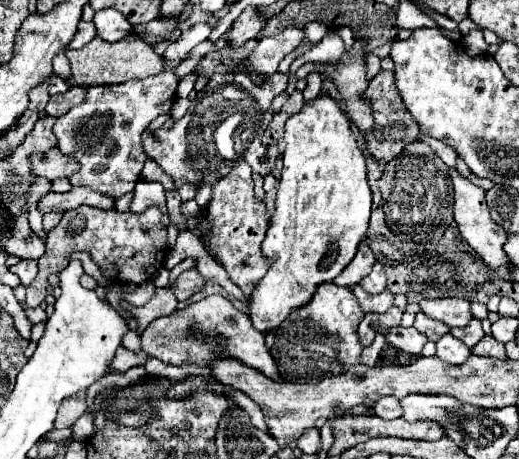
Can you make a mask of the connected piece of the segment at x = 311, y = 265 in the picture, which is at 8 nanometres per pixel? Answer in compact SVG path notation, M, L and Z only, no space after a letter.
M322 94L306 102L302 112L290 116L284 130L284 142L284 166L276 192L274 214L270 216L270 226L262 242L262 254L268 260L270 268L266 276L256 284L248 300L248 316L252 320L252 326L262 334L276 330L286 320L286 316L290 316L292 310L302 308L312 300L318 284L332 282L350 264L360 240L368 230L372 208L372 192L366 180L366 158L350 132L346 114L330 96Z

